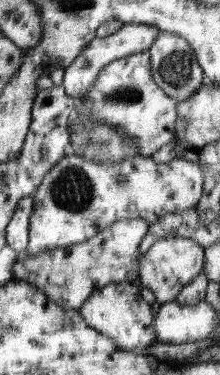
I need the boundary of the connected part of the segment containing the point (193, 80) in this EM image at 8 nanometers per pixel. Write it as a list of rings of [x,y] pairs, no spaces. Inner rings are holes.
[[[159,32],[159,37],[149,49],[151,53],[151,69],[155,82],[161,86],[164,93],[175,101],[182,102],[188,97],[194,96],[204,84],[203,68],[199,64],[198,54],[195,49],[183,37],[172,32]]]

